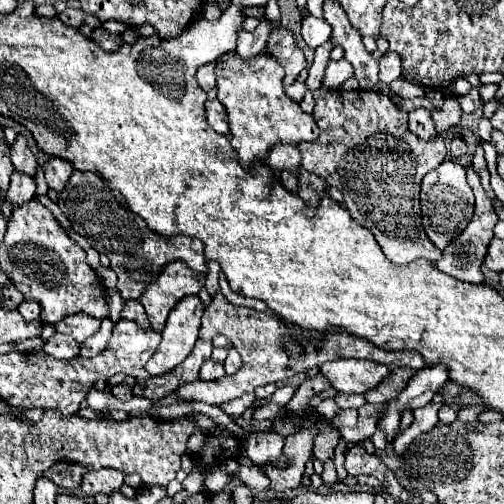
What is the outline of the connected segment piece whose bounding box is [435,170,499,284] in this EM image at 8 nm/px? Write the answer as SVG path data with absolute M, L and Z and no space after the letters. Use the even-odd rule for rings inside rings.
M473 170L467 172L467 182L469 182L469 186L473 188L473 194L475 194L475 216L473 216L473 220L469 222L469 226L457 236L457 240L451 242L451 244L443 250L441 262L435 262L435 266L437 266L441 272L445 272L445 274L449 274L449 276L453 276L453 278L457 278L457 280L481 284L481 282L483 282L481 262L483 262L485 252L487 252L487 246L489 246L489 242L491 242L491 238L493 238L493 226L497 224L499 216L497 216L495 208L493 208L493 204L489 202L489 198L485 196L485 190L483 190L483 186L481 186L481 182L479 182L479 176L477 176Z

